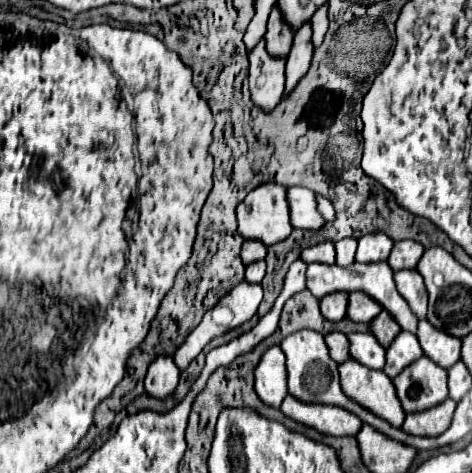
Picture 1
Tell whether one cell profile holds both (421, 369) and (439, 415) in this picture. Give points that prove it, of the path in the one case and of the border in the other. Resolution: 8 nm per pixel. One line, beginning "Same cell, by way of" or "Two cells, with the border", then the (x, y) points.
Two cells, with the border (407, 415), (416, 412), (423, 412), (424, 410), (434, 408), (434, 406), (439, 406), (442, 402), (444, 402), (444, 400), (447, 400), (449, 397)

